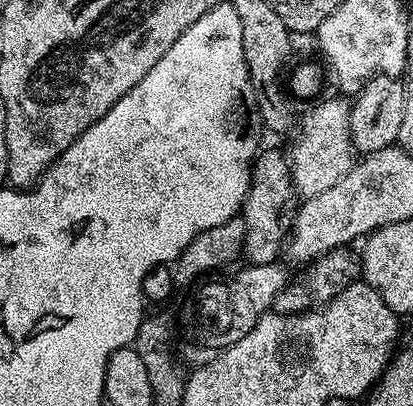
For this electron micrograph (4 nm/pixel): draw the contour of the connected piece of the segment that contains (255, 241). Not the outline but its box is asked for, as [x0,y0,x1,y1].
[242,148,298,265]

